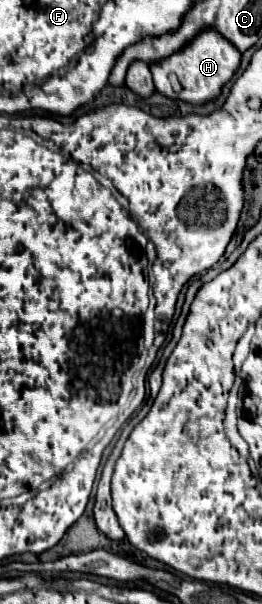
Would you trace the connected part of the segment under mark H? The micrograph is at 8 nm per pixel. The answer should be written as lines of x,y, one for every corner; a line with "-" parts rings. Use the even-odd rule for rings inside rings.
210,30
210,34
200,34
198,38
194,38
194,42
190,42
190,46
182,50
182,54
174,54
174,58
166,58
166,62
158,62
158,66
150,66
150,70
154,76
154,86
160,94
172,100
182,100
198,106
216,100
222,92
222,86
234,76
238,66
240,66
238,50
234,50
234,46
226,42
226,38
220,38
220,34
214,34
214,30
-
168,74
178,76
182,84
180,94
174,94

